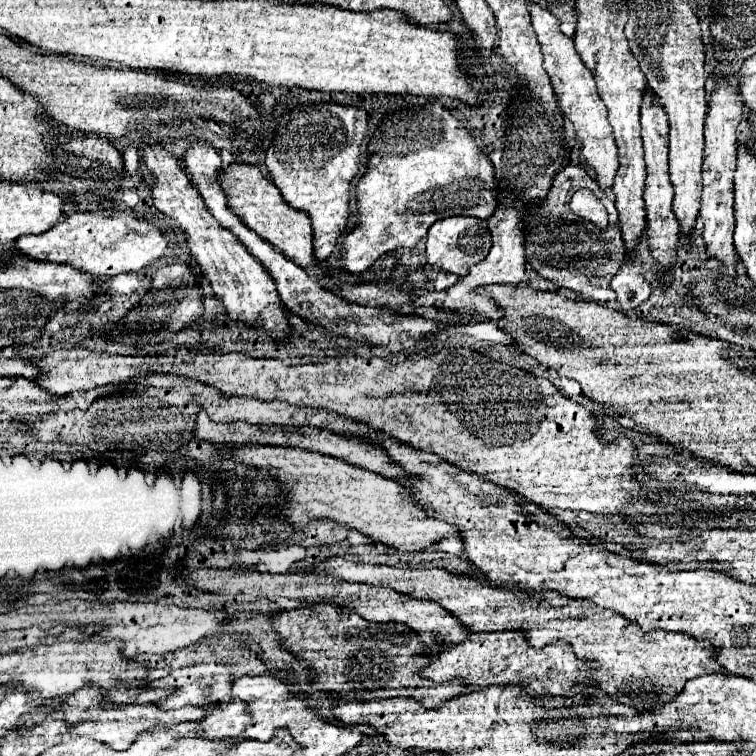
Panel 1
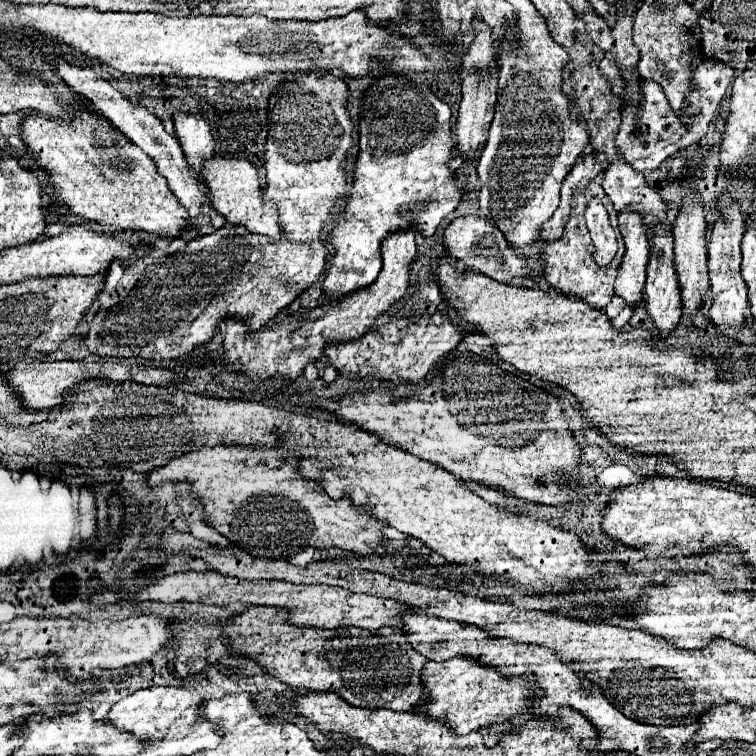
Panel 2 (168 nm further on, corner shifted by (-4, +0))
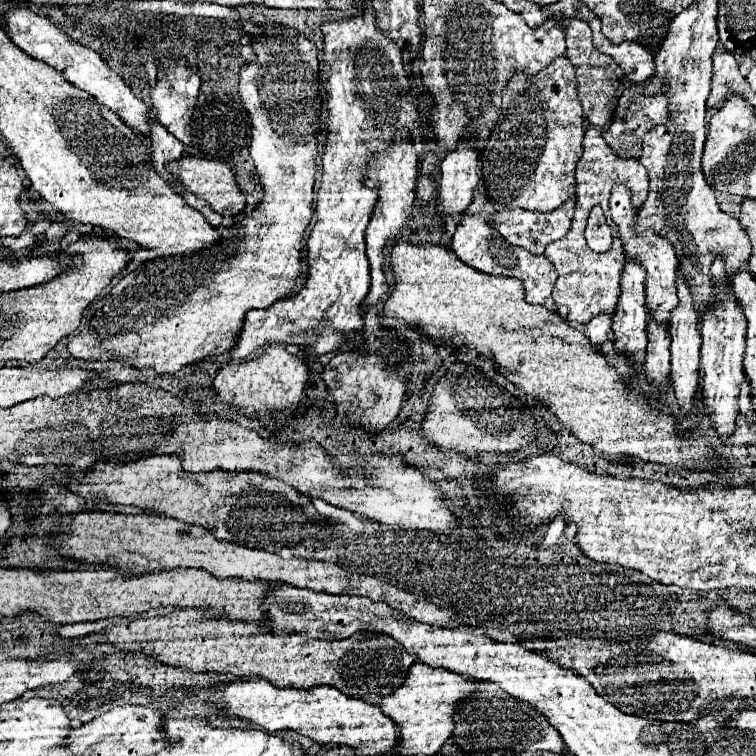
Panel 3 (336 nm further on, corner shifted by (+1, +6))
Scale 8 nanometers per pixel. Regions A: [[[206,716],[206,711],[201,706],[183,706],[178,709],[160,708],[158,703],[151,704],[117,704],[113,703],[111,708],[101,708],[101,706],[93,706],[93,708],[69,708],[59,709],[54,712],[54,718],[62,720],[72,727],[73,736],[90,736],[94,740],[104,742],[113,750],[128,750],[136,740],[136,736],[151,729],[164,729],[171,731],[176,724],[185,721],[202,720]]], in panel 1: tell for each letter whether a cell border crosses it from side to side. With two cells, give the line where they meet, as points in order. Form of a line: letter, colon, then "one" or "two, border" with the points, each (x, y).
A: one

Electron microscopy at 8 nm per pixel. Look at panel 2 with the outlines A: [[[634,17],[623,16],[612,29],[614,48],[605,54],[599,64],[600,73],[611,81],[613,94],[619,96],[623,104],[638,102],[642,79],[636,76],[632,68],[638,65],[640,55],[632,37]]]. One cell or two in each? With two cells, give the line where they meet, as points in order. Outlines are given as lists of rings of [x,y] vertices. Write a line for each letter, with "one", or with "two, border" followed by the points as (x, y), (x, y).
A: one

